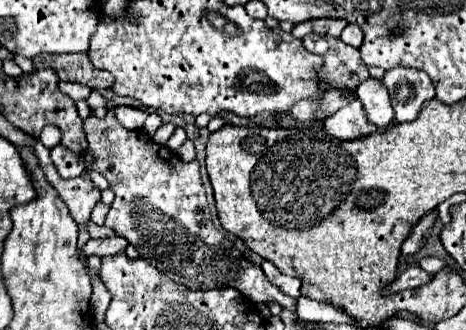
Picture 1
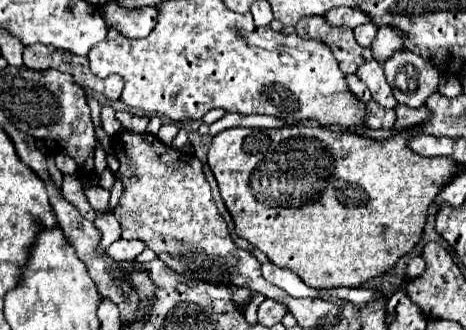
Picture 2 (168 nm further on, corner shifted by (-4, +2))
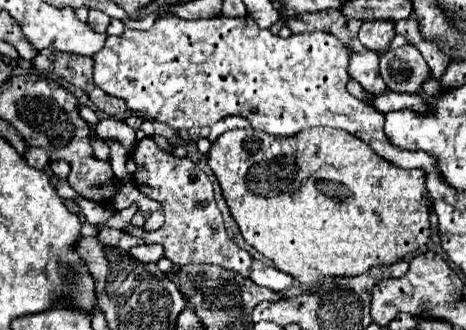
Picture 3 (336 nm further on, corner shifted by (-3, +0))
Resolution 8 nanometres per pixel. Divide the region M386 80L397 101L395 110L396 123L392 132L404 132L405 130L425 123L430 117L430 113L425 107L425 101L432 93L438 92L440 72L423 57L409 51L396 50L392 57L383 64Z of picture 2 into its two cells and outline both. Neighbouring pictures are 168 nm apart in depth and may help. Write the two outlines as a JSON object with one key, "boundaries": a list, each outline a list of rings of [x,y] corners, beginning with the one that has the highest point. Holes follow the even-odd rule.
{"boundaries":[[[[396,50],[383,68],[397,104],[405,108],[419,109],[438,92],[440,72],[415,53]]],[[[397,104],[396,110],[396,123],[394,128],[391,128],[392,132],[404,132],[405,130],[421,125],[425,123],[430,117],[430,113],[425,105],[419,107],[419,109],[405,108],[404,105]]]]}

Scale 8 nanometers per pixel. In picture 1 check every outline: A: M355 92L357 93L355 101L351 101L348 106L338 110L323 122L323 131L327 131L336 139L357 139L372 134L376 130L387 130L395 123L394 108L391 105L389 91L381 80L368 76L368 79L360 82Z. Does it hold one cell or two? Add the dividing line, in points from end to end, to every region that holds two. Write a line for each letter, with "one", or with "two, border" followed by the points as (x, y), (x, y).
A: two, border (358, 98), (367, 118), (375, 124), (377, 129)

